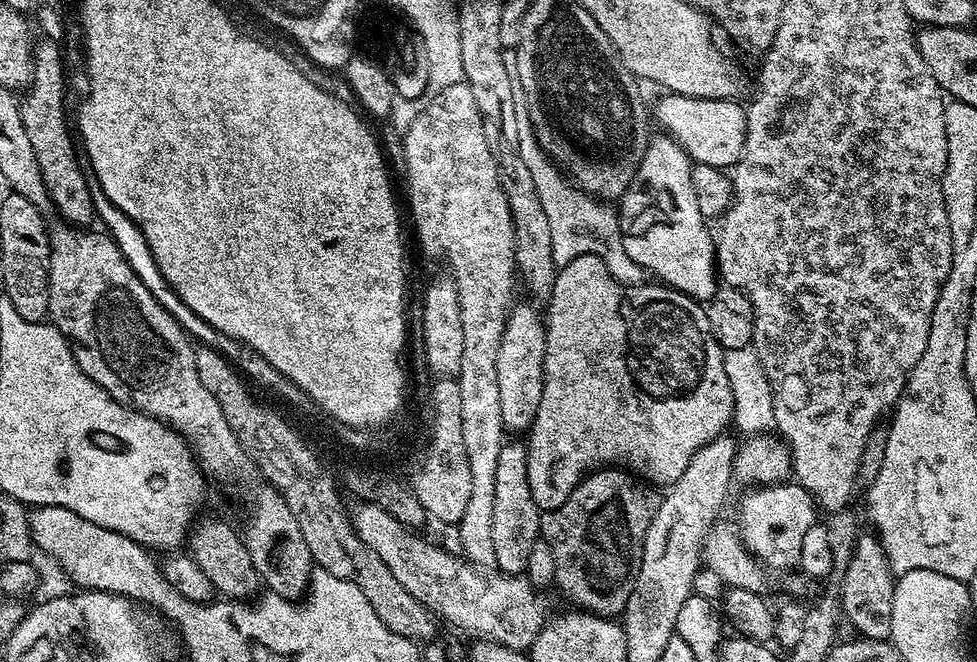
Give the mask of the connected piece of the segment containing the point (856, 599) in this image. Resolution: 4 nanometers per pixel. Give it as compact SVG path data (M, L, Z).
M860 534L856 548L846 570L843 588L843 619L849 620L865 640L888 640L890 637L890 614L894 607L894 573L888 564L879 539L875 535Z

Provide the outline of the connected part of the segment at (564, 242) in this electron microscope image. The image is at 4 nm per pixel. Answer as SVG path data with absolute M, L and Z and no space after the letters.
M524 122L520 126L520 149L526 166L530 166L530 174L534 178L534 186L538 186L538 198L542 198L542 206L546 209L546 218L550 221L550 242L554 245L554 262L563 266L584 254L594 254L606 262L606 270L623 284L643 284L646 273L630 254L626 254L626 246L622 246L620 233L620 217L611 203L598 200L595 196L576 187L571 179L553 161L536 140L531 124Z

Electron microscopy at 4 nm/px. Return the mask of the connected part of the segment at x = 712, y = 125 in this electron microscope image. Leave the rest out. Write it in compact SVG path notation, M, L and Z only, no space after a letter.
M664 94L664 97L654 108L654 120L661 124L663 131L677 140L684 147L684 152L697 164L714 166L731 170L742 158L746 146L746 118L748 117L745 105L739 99L734 100L711 100L710 98L694 98L693 96L677 96Z

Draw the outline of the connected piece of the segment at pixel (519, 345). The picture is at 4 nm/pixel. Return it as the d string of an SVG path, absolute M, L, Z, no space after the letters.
M517 303L508 313L508 321L502 334L502 342L498 346L498 403L501 408L502 422L509 433L525 433L531 429L537 416L538 406L542 403L542 386L544 385L544 355L546 354L546 338L544 337L544 320L528 304Z

